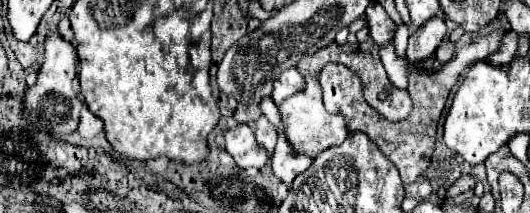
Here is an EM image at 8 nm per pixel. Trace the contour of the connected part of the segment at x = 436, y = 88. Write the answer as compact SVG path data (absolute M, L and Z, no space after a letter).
M491 33L485 37L477 37L471 45L459 49L455 59L449 61L443 69L439 69L435 73L411 73L409 75L409 95L413 99L413 113L403 123L391 123L385 117L381 117L379 113L347 113L345 117L349 119L349 131L367 133L379 145L379 149L385 153L385 157L389 157L397 165L403 183L405 185L413 183L431 165L431 155L435 151L435 129L437 129L441 111L447 103L447 95L449 95L453 83L459 79L459 75L463 73L463 69L469 63L483 61L487 55L491 55L499 47L501 35L503 33Z

